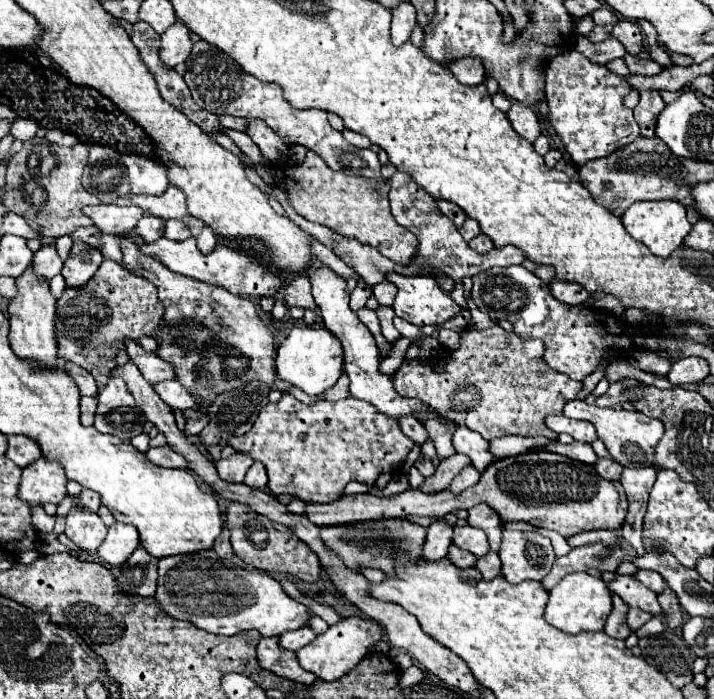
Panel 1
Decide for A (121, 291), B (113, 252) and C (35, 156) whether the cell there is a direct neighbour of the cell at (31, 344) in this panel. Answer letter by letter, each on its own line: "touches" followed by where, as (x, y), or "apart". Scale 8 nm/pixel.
A: touches (54, 332)
B: apart
C: apart

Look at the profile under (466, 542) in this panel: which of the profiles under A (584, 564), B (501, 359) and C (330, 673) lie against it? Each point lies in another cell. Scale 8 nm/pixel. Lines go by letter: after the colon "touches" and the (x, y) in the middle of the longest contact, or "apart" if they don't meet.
A: apart
B: apart
C: apart

